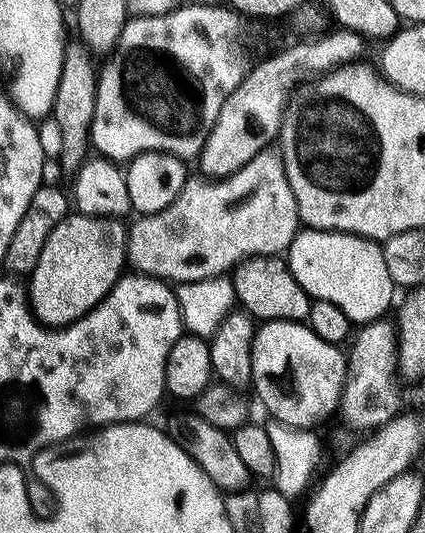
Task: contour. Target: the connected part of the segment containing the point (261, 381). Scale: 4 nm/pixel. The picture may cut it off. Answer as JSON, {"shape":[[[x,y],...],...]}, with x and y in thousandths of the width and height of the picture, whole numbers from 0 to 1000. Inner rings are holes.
{"shape":[[[678,598],[612,604],[593,659],[595,734],[609,739],[645,792],[741,805],[748,794],[765,792],[776,779],[795,773],[816,707],[814,664],[791,645],[755,640],[755,632],[746,632],[720,604],[682,606]]]}

